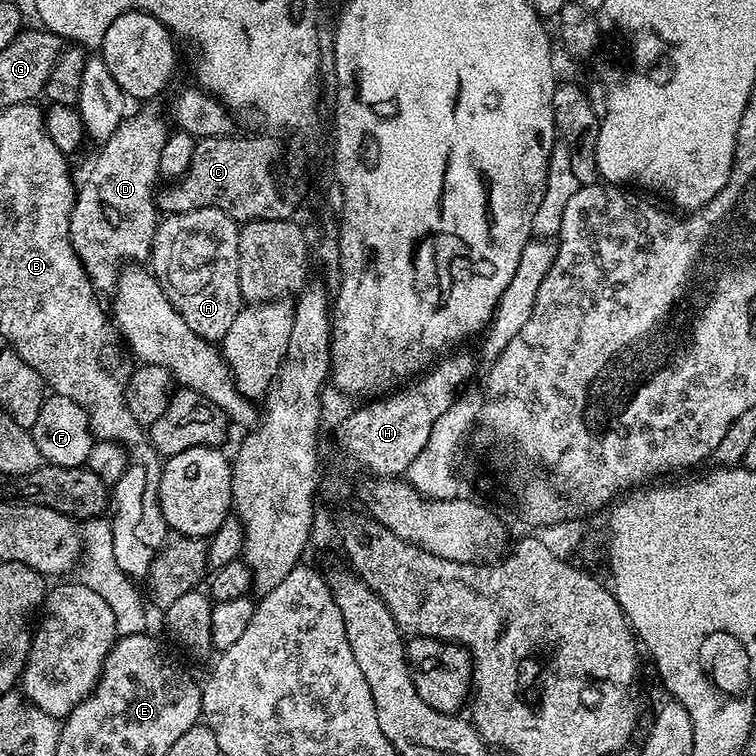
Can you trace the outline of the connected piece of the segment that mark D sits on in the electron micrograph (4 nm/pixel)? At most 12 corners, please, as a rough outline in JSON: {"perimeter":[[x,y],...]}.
{"perimeter":[[136,112],[99,145],[70,238],[97,293],[152,255],[170,124]]}

